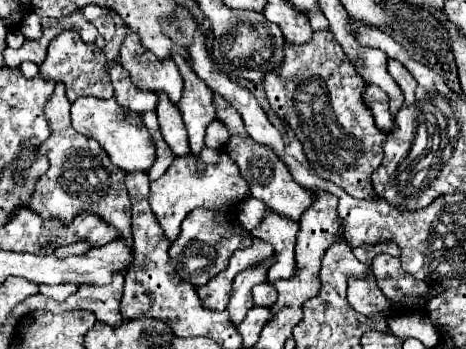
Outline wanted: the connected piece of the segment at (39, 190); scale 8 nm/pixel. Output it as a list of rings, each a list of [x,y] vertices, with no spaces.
[[[56,85],[50,105],[46,105],[46,117],[50,117],[52,135],[36,151],[48,159],[50,169],[38,177],[26,207],[42,219],[58,219],[64,225],[70,225],[80,213],[90,211],[112,225],[118,231],[116,239],[122,239],[132,249],[132,203],[124,185],[126,173],[110,161],[98,141],[74,131],[70,123],[70,101],[66,99],[62,85]]]

